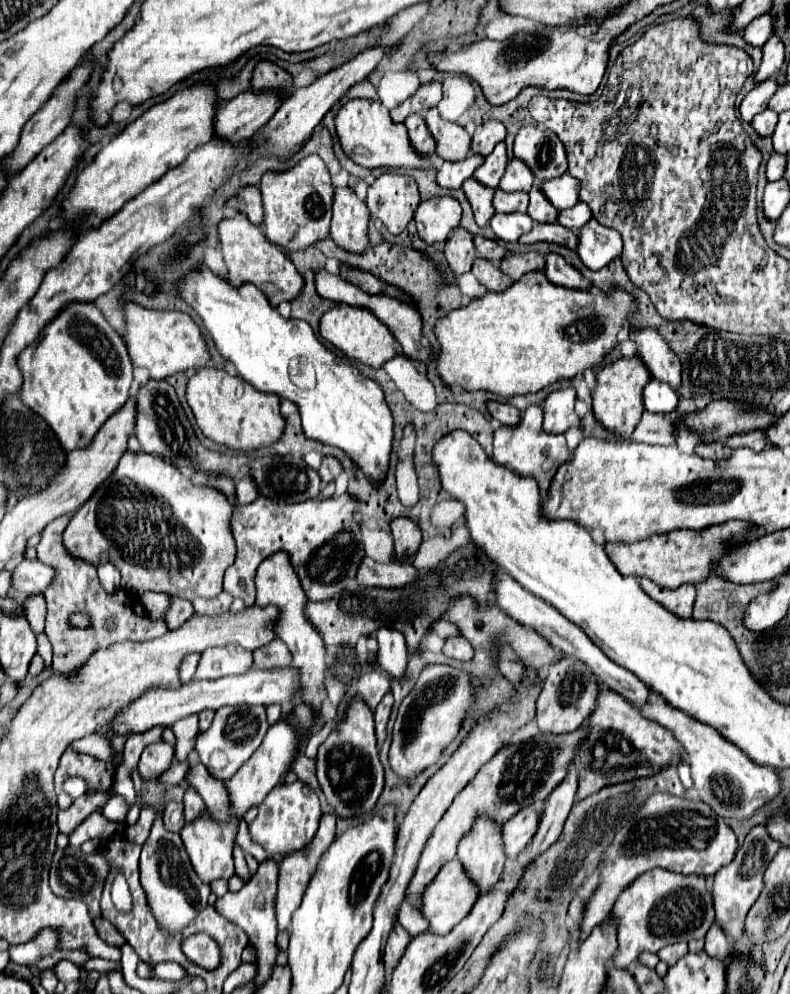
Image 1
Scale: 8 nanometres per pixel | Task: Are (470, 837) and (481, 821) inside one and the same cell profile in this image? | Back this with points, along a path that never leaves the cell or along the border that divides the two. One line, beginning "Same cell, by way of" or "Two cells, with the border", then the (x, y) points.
Same cell, by way of (481, 833)

